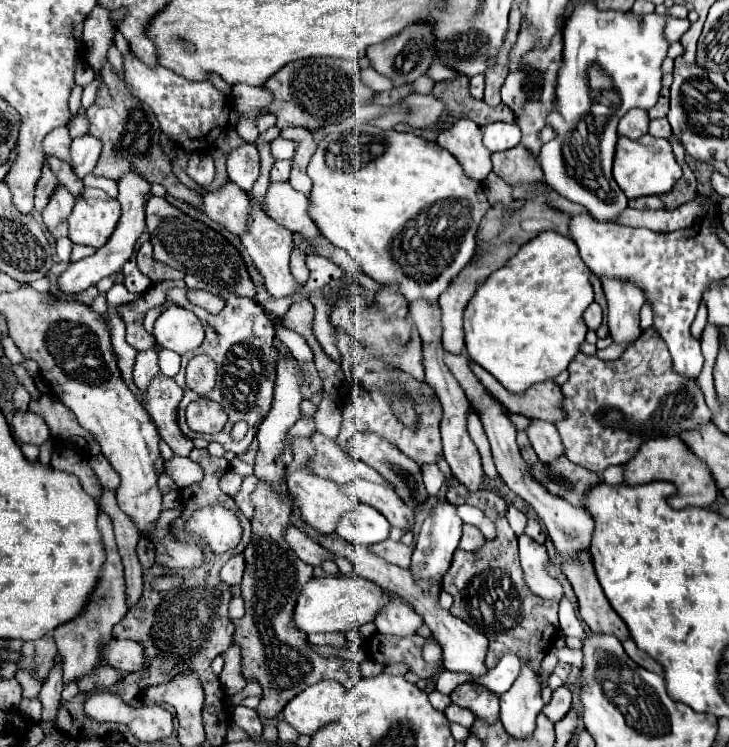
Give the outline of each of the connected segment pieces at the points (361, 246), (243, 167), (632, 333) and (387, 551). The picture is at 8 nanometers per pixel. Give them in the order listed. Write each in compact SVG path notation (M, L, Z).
M360 125L354 127L350 131L342 131L342 133L330 133L326 135L320 143L316 153L312 155L310 163L308 163L308 177L312 179L312 191L308 195L308 215L312 217L312 221L316 223L316 227L320 229L320 233L334 243L336 247L348 251L348 255L358 263L358 267L372 277L378 283L398 283L402 295L412 303L416 299L428 299L428 301L436 301L440 297L440 293L448 287L448 281L452 281L452 277L456 277L456 273L460 273L460 269L464 269L464 265L468 265L468 261L472 259L474 247L476 247L476 231L478 225L484 217L484 213L490 209L490 203L484 195L484 187L472 179L468 179L460 167L460 163L452 157L452 153L448 153L444 147L440 147L438 143L430 143L424 141L422 137L416 137L412 133L398 133L394 129L384 131L372 125Z
M242 145L228 157L228 177L244 191L252 191L252 185L260 177L260 155L256 145Z
M602 277L602 285L608 299L610 335L618 345L632 345L642 333L638 311L646 303L644 293L636 285L612 277Z
M382 541L380 545L372 545L372 551L376 551L380 557L386 557L386 561L402 567L402 569L410 569L410 559L414 553L412 545L404 545L404 543L394 543L394 541Z

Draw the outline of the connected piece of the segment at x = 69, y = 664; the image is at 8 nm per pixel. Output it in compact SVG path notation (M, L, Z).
M100 511L98 515L98 529L102 533L104 545L106 545L106 553L108 559L102 567L102 577L84 609L84 613L80 617L76 617L76 621L70 621L68 625L60 625L60 629L54 629L54 641L58 647L58 653L64 657L64 685L74 683L90 673L94 673L100 665L106 663L106 659L102 657L102 649L104 645L108 645L114 637L112 637L112 629L116 623L120 623L128 611L126 607L126 585L124 585L124 567L116 549L116 541L114 541L114 531L112 531L112 521L110 517Z

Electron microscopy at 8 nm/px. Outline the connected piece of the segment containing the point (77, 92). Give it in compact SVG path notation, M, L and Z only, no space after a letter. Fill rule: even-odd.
M75 84L69 98L69 109L73 116L78 114L78 110L82 106L81 105L82 93L83 93L83 88Z

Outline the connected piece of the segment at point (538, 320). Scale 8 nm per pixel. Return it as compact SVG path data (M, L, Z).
M556 231L540 233L530 243L522 245L504 267L486 277L486 281L478 285L476 293L468 301L464 309L468 357L492 373L510 393L524 393L528 385L554 379L580 353L580 345L586 339L588 327L582 313L594 301L594 291L588 279L590 269L578 257L578 249L572 239Z

